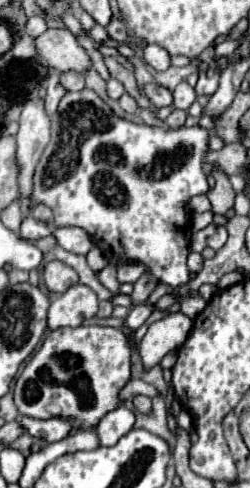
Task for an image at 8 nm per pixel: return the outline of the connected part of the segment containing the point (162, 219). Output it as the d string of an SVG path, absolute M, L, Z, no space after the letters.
M82 89L82 91L70 91L62 97L60 105L58 105L58 111L52 115L52 139L42 155L42 159L38 161L36 165L36 171L34 171L34 187L32 187L32 195L30 195L30 201L32 201L32 207L42 203L42 205L48 205L52 211L54 211L54 225L56 227L80 227L84 229L88 235L94 237L94 241L98 243L98 247L108 255L112 257L114 261L110 263L124 263L124 261L140 261L144 263L152 275L160 281L160 283L166 283L166 285L172 285L172 287L182 287L190 281L190 269L186 265L186 257L188 257L188 247L190 247L190 217L186 213L186 201L194 195L202 195L208 191L208 179L206 179L206 173L202 171L202 159L208 151L208 131L194 125L194 127L180 127L180 129L168 129L168 127L150 127L150 125L136 125L136 123L130 123L130 121L124 121L120 117L116 117L112 113L112 109L92 91L92 89Z

